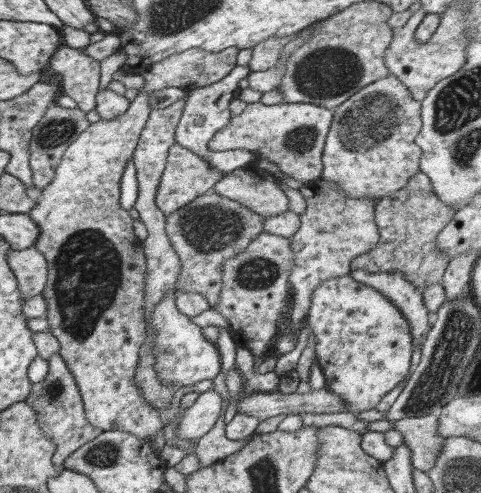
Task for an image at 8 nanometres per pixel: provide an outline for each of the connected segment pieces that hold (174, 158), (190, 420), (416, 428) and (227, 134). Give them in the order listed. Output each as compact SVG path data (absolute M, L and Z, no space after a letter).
M175 142L169 148L167 163L155 198L156 204L164 213L164 216L168 217L176 209L182 208L182 206L196 200L196 198L204 193L211 192L213 186L222 177L223 174L217 171L204 157L198 156L195 152Z
M213 391L200 393L188 408L183 410L178 437L186 441L198 441L212 428L222 414L222 397Z
M434 414L421 417L404 418L394 424L394 429L402 433L404 441L410 448L413 469L427 473L436 464L446 439L438 435L438 420Z
M248 103L240 114L232 115L231 121L213 136L209 147L216 152L249 150L255 156L263 156L273 162L292 180L309 184L321 178L324 148L333 119L333 111L308 103L278 103L266 105Z

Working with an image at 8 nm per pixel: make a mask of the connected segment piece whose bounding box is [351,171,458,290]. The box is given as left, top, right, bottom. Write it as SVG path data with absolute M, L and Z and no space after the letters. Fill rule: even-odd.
M422 171L411 176L405 187L393 192L390 196L382 196L376 201L374 220L379 228L379 243L373 250L353 258L351 270L401 272L414 286L422 290L431 284L440 283L450 258L441 248L437 248L437 236L453 220L458 206L444 204L435 195L430 179Z

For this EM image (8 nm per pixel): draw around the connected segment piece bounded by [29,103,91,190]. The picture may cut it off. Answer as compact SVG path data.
M56 103L50 104L31 130L29 165L33 174L34 187L42 190L54 178L55 170L61 161L64 151L84 130L91 125L86 119L86 112L76 108L64 108Z

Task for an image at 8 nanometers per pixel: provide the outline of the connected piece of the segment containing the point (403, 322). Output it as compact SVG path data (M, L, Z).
M351 273L345 274L344 276L339 276L338 278L331 278L326 282L323 282L312 295L311 307L307 314L308 324L314 333L315 340L315 355L319 367L324 373L325 380L324 385L328 390L333 392L336 396L339 396L345 404L347 404L347 411L352 414L359 414L364 412L364 410L372 410L375 408L376 404L382 400L382 397L385 394L388 394L391 390L394 390L402 380L406 378L406 374L410 370L410 359L413 352L413 340L410 332L410 325L407 323L407 320L403 317L403 314L399 311L399 308L396 308L384 294L370 288L357 280L352 278Z

